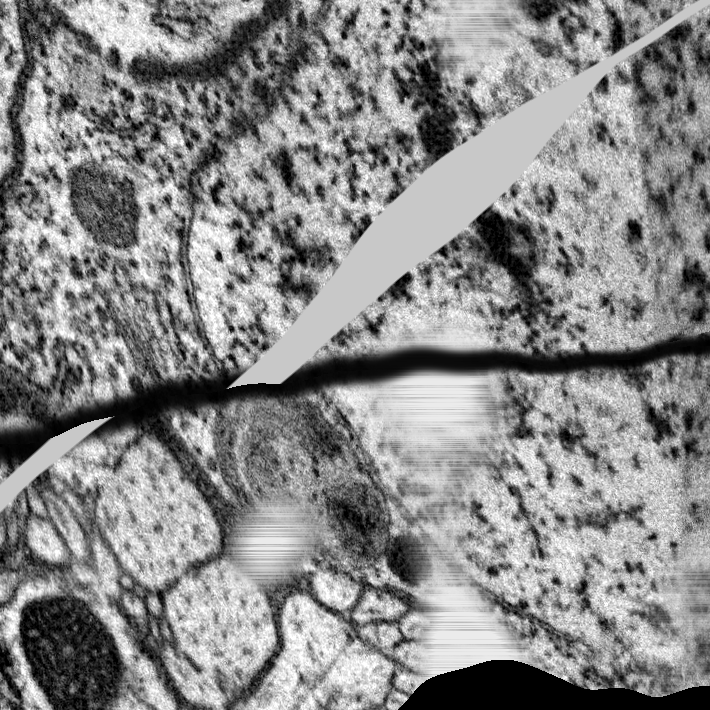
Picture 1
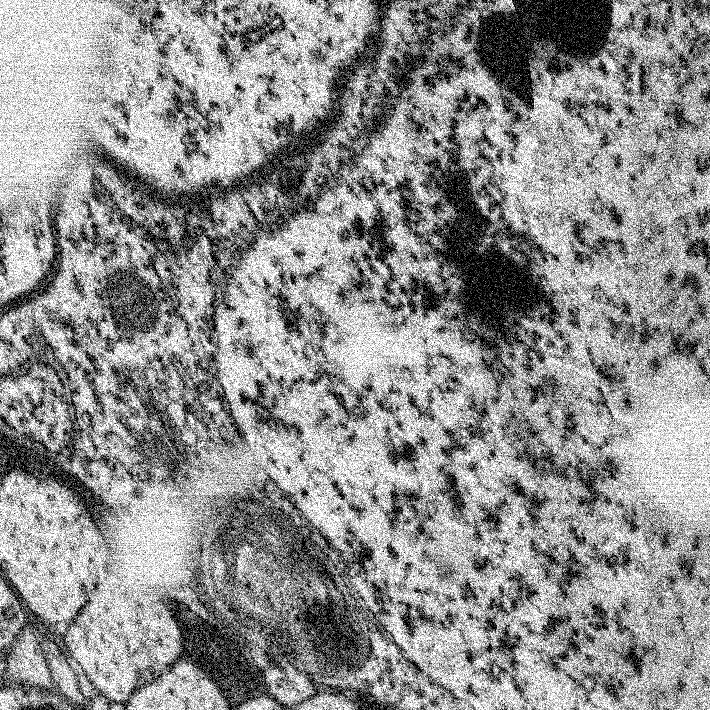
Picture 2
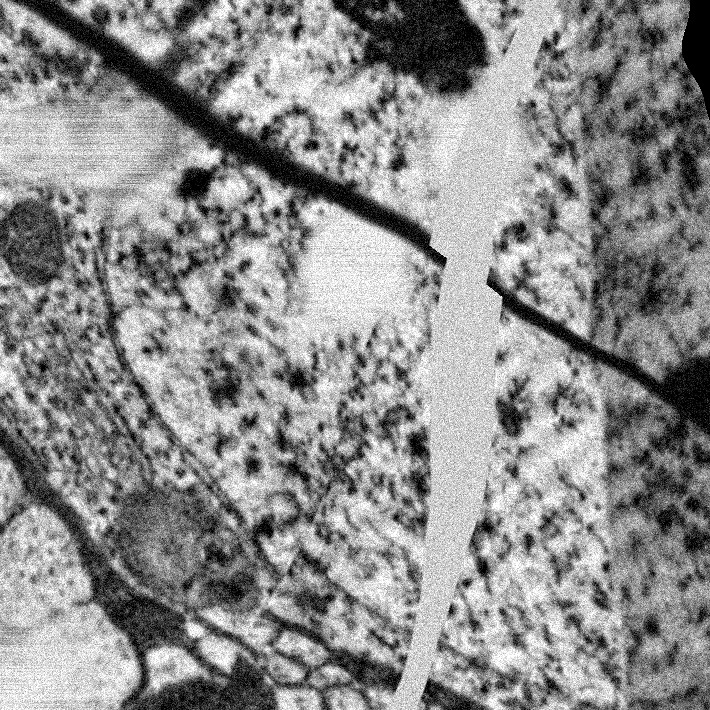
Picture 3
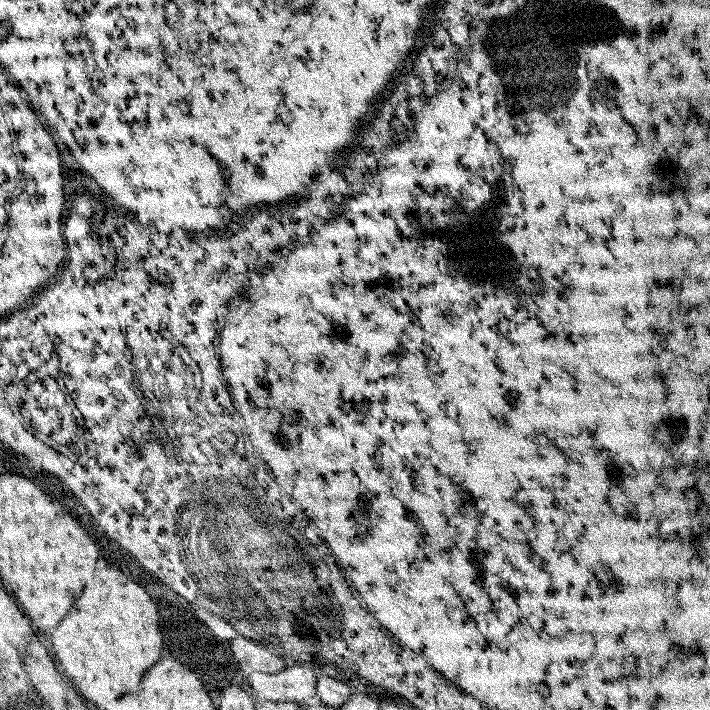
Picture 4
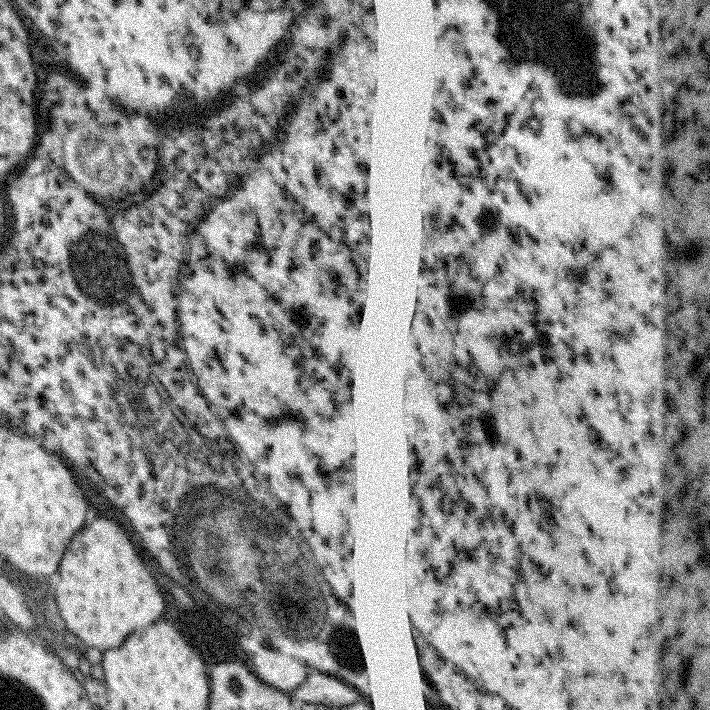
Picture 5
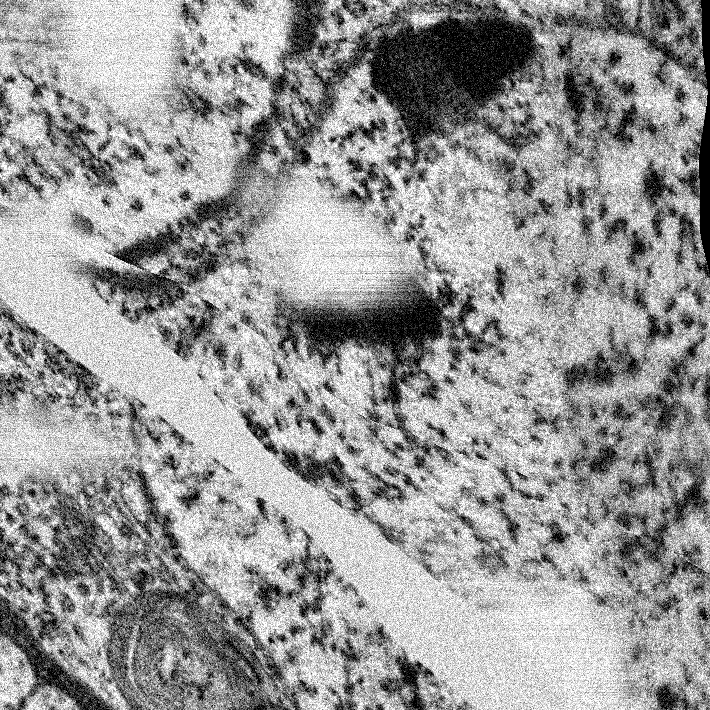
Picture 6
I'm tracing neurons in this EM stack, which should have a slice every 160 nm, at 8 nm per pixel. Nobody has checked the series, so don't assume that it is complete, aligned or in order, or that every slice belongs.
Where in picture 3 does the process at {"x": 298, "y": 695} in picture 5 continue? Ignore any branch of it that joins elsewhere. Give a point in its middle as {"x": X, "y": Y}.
{"x": 294, "y": 643}

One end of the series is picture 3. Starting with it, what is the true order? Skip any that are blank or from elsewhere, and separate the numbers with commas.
3, 5, 1, 2, 6, 4

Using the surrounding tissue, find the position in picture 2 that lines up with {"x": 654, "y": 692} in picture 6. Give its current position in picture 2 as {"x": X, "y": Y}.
{"x": 684, "y": 663}

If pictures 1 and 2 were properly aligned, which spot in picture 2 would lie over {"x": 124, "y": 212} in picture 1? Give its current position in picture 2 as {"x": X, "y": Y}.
{"x": 155, "y": 300}

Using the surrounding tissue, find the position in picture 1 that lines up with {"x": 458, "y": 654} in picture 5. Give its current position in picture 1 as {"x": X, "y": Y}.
{"x": 470, "y": 562}

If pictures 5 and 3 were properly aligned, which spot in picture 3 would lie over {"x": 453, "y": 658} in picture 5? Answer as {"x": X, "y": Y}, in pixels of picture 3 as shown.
{"x": 374, "y": 610}

